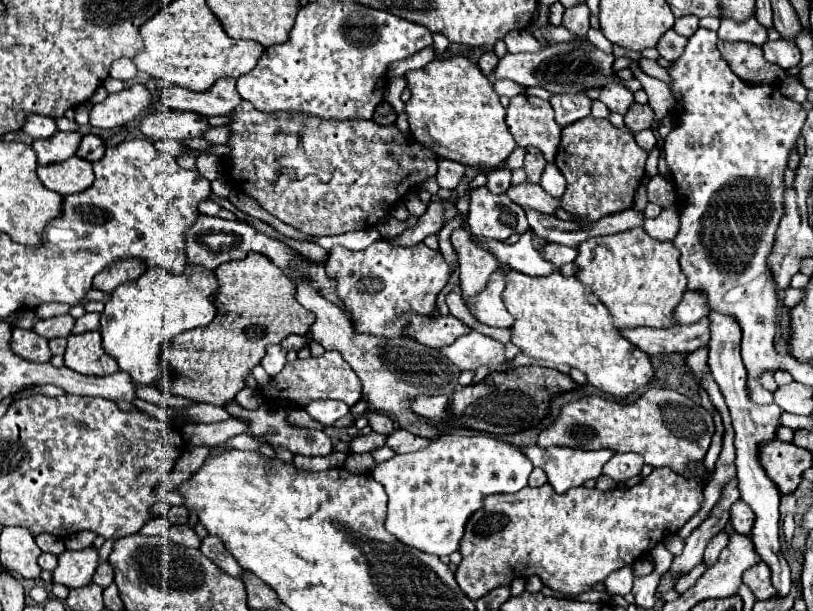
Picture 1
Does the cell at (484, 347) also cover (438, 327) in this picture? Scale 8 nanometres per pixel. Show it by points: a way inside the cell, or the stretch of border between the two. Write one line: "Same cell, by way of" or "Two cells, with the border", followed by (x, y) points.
Two cells, with the border (440, 349), (444, 347), (449, 347), (453, 342), (457, 341), (457, 338), (460, 338), (462, 335), (469, 334), (469, 332), (472, 331), (472, 329)

